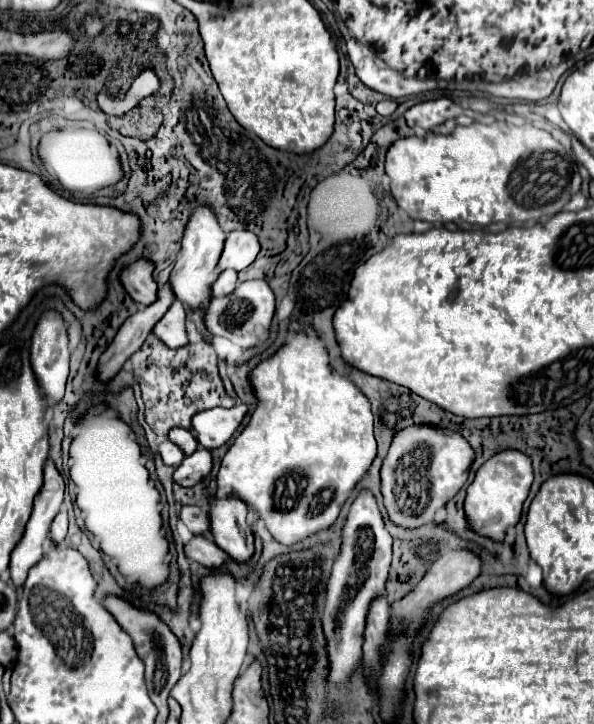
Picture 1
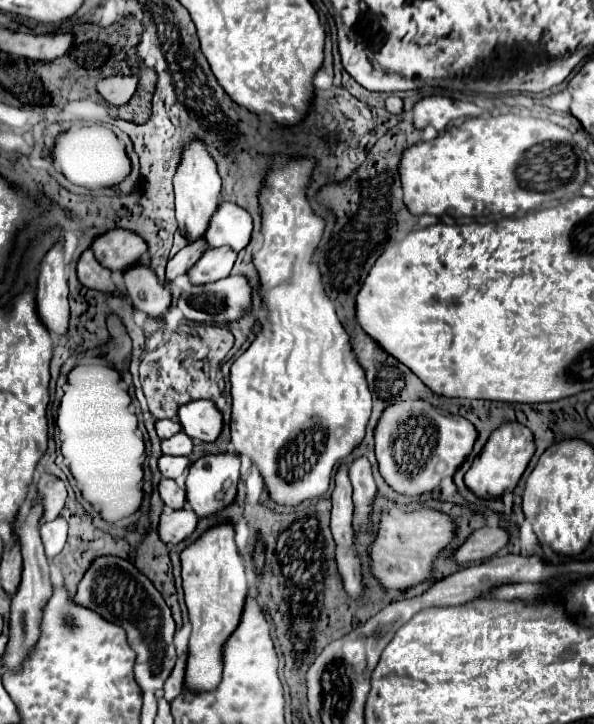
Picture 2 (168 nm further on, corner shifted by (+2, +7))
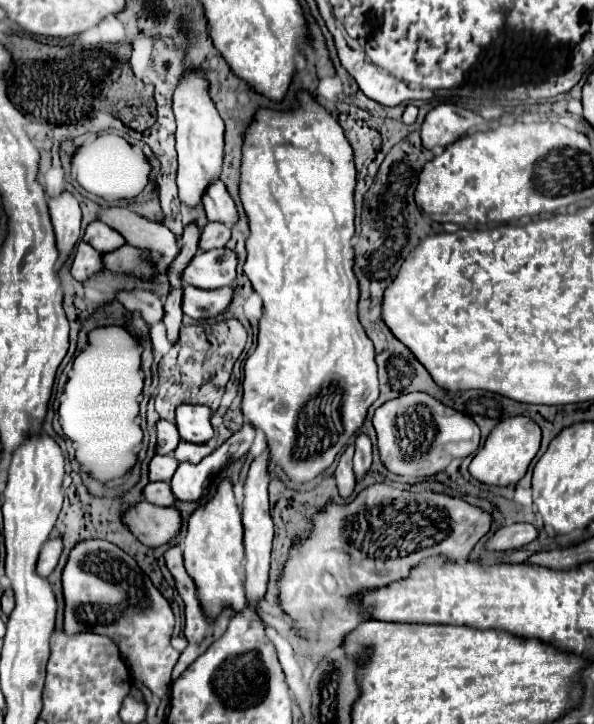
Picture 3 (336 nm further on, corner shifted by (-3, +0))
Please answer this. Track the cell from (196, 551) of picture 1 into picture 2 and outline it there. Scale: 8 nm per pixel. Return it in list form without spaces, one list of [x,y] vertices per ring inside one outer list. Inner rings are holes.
[[[181,507],[175,511],[163,511],[159,515],[159,525],[157,525],[157,533],[159,539],[167,545],[177,545],[179,541],[183,541],[187,535],[193,533],[197,525],[197,515],[193,509]]]

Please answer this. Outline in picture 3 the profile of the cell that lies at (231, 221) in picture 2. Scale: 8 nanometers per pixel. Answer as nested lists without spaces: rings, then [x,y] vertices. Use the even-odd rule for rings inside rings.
[[[216,180],[204,194],[204,210],[208,216],[208,222],[222,222],[222,224],[236,224],[238,222],[238,208],[230,194],[226,192],[226,186]]]

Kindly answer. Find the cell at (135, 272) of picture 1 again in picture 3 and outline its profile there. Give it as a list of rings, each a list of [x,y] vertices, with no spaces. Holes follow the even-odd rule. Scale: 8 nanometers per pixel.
[[[92,222],[86,228],[84,242],[92,244],[92,248],[102,254],[102,252],[114,252],[114,248],[120,248],[126,240],[118,232],[114,232],[114,228],[110,228],[108,224]]]

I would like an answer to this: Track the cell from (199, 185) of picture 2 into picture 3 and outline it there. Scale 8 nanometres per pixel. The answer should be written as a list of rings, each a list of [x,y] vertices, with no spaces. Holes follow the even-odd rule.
[[[186,72],[174,92],[174,116],[176,116],[176,152],[178,152],[178,192],[180,202],[188,208],[202,204],[202,192],[218,180],[224,156],[224,122],[218,116],[206,88],[206,80],[198,72]]]

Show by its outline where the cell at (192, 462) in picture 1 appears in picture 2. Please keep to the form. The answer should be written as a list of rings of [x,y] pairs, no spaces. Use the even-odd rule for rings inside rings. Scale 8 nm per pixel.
[[[171,455],[159,457],[159,471],[163,477],[177,479],[185,473],[187,467],[189,467],[189,457],[171,457]]]

